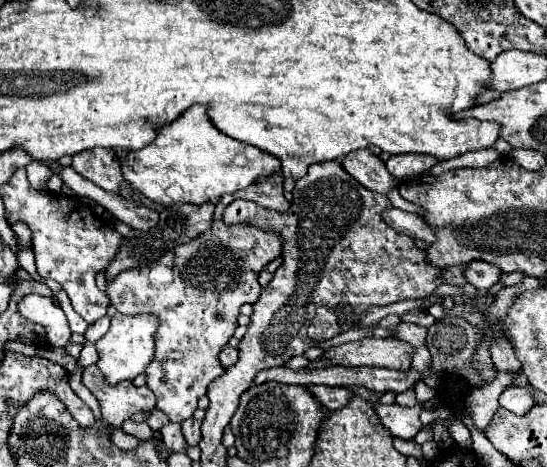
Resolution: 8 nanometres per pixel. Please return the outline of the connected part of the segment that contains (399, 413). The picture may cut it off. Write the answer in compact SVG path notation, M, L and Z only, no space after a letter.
M374 402L372 406L376 410L378 420L390 430L392 436L412 440L416 436L416 432L422 428L422 424L418 420L422 406L406 408L400 404L380 404L380 402Z

